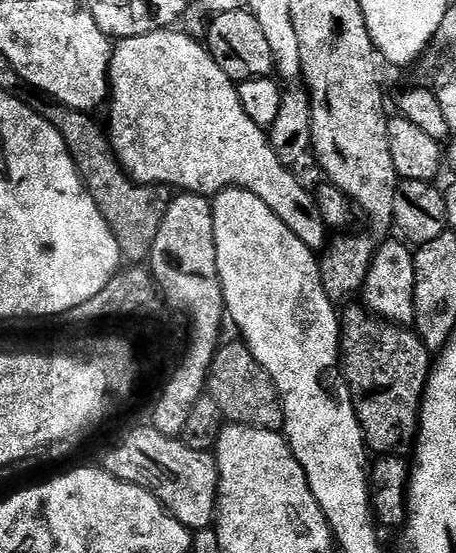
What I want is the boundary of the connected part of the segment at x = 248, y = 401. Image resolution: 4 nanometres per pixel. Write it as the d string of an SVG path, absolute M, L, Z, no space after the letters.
M235 339L227 345L221 344L208 371L207 396L218 403L225 422L233 425L249 425L251 429L284 428L284 407L280 392L276 390L272 376L254 359L254 355L243 340Z

